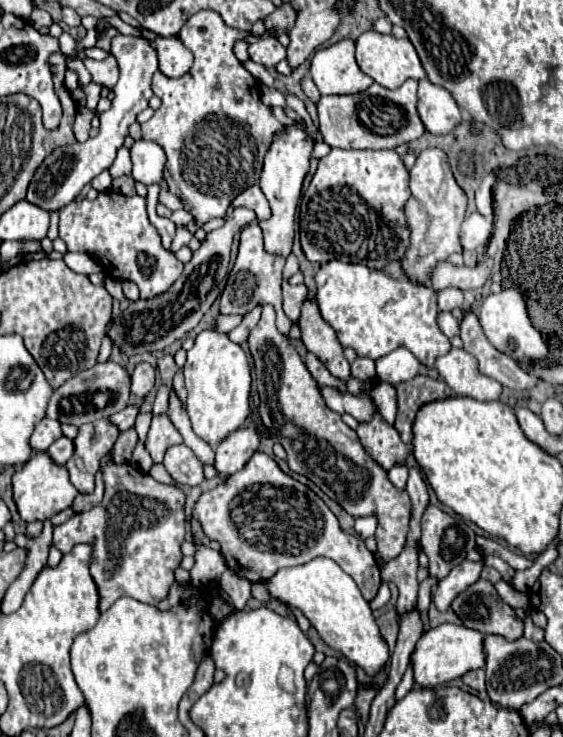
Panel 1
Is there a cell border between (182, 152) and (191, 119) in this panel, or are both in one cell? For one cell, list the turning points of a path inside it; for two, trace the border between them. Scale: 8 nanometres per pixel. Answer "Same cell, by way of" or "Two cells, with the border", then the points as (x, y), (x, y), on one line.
Same cell, by way of (185, 149)

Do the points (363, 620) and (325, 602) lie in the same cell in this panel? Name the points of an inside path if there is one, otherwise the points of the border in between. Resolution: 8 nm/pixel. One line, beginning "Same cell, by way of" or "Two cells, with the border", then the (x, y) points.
Same cell, by way of (341, 622)

